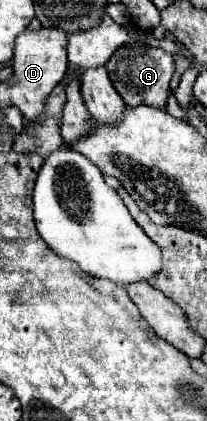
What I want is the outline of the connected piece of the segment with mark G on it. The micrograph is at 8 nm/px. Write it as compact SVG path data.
M128 43L112 55L112 59L106 63L106 69L108 69L114 89L120 93L120 97L124 99L124 103L128 107L136 107L140 103L156 107L156 109L166 107L166 101L170 95L170 79L174 75L172 53L168 53L164 49L146 47L140 43Z

